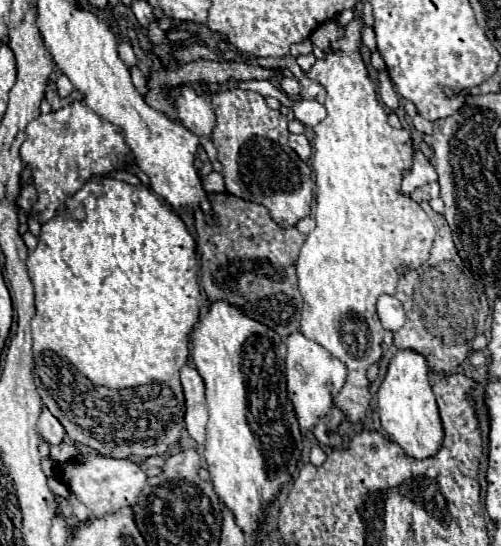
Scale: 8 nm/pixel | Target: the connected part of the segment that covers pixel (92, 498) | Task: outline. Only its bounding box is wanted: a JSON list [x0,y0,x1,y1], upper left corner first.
[55,454,147,516]

